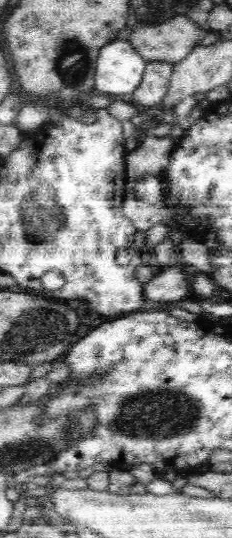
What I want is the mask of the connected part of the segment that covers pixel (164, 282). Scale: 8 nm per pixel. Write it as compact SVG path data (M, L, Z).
M173 264L168 270L153 276L147 282L143 282L142 288L144 300L149 303L172 303L185 300L192 286L184 275L184 269Z

